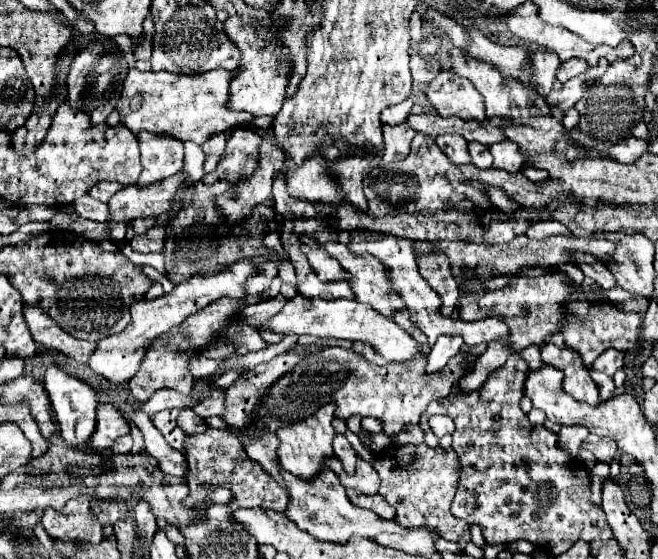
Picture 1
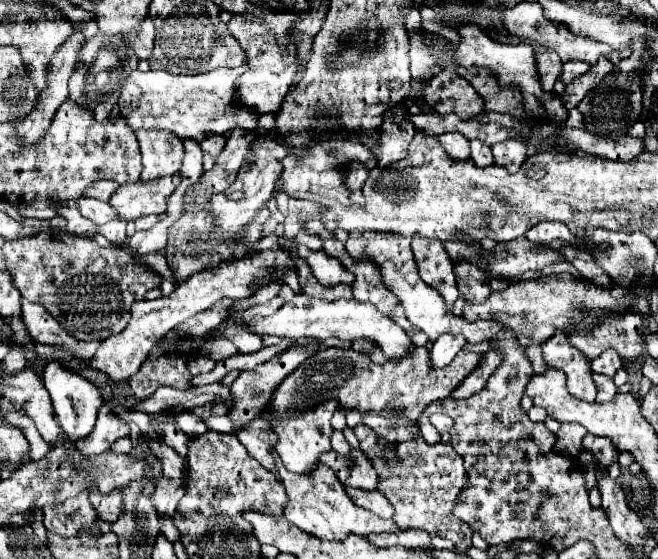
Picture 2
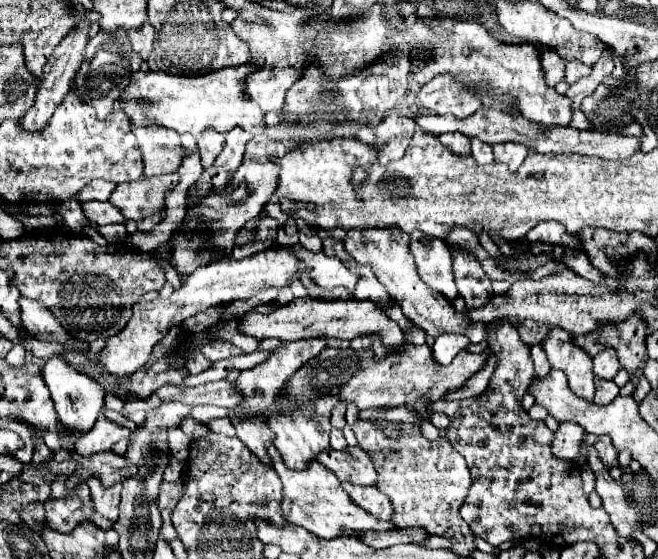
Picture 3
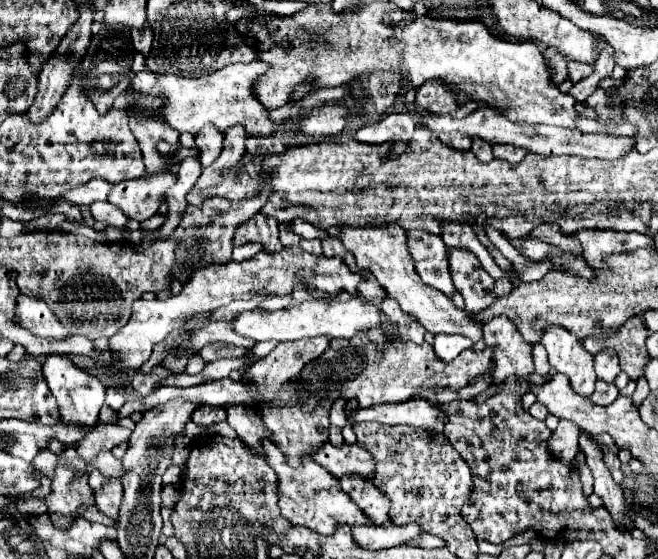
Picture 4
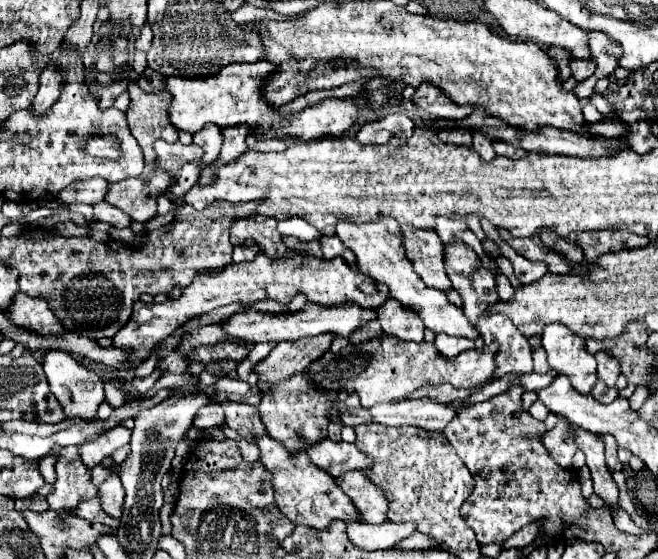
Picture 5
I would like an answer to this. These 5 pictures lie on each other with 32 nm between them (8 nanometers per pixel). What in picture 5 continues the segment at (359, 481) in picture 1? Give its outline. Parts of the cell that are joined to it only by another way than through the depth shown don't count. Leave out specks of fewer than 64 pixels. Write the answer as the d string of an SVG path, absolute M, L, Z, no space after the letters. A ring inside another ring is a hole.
M322 438L318 442L304 442L304 450L310 456L312 464L326 470L330 476L342 476L348 470L364 470L368 468L368 454L360 452L354 444L336 442L330 438Z

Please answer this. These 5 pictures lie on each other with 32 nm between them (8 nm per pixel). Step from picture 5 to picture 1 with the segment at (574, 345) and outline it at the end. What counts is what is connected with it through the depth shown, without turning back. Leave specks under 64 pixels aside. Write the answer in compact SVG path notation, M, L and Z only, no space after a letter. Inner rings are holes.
M556 332L542 346L542 360L564 372L564 390L586 404L598 404L598 388L584 366L582 356L564 344L564 336Z

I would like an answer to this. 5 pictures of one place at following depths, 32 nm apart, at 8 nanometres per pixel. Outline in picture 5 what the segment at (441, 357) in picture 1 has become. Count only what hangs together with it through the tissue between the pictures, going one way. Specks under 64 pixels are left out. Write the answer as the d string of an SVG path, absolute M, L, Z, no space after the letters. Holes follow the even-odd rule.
M438 334L434 344L436 344L436 348L440 350L440 354L446 356L446 358L454 358L454 356L458 356L462 350L474 348L474 340L464 338L464 336L448 336L448 334Z

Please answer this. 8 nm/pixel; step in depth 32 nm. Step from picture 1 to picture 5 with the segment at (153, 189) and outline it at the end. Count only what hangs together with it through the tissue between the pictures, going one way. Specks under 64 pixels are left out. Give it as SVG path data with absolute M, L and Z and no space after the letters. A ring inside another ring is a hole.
M158 172L158 184L154 184L154 176L142 182L142 178L124 178L120 182L112 182L108 186L105 200L108 204L134 216L138 222L146 222L156 216L156 198L170 186L168 176Z

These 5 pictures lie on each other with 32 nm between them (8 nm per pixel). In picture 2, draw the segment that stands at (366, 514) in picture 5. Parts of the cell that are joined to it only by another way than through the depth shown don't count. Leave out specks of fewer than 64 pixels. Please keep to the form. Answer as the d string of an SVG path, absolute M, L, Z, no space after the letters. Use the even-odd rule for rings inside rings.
M346 486L346 492L352 498L352 502L356 506L360 506L360 508L366 508L366 510L370 510L376 516L386 518L386 520L394 516L394 508L392 508L392 504L386 500L386 496L382 492L362 490L362 488L352 488L352 486Z

